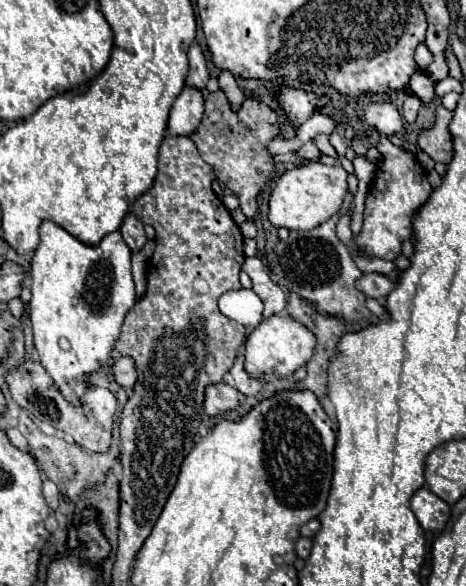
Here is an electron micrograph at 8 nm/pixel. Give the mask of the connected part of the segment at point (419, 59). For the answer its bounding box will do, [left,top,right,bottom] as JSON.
[414,45,432,73]

